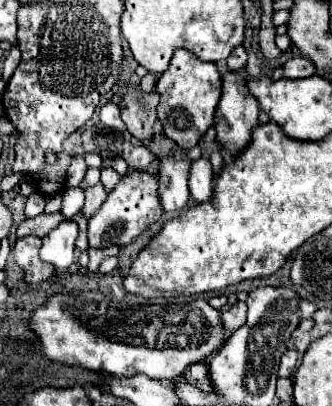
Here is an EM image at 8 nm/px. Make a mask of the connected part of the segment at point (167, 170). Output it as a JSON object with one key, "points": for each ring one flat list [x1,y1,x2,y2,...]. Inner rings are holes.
{"points":[[161,158,159,166,159,198,165,212,179,212,189,204,189,160]]}

